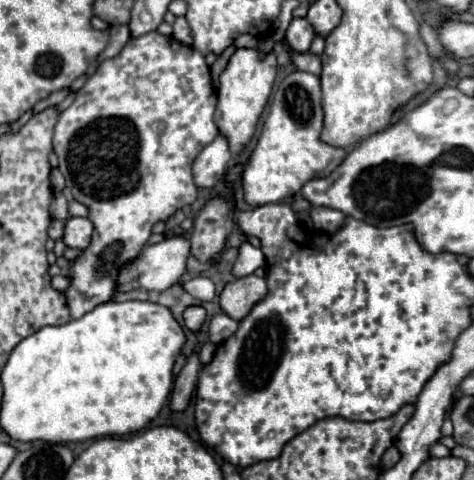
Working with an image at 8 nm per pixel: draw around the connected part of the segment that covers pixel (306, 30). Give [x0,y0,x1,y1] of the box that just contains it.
[286,19,314,53]

